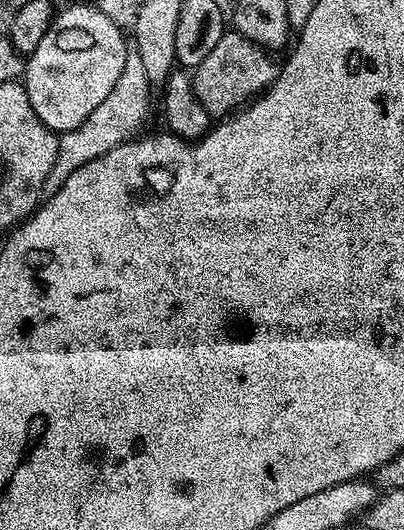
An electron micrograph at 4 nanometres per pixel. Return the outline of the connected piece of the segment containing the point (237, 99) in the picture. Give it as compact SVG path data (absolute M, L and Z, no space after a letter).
M228 30L222 38L218 38L218 46L214 46L214 50L210 50L210 54L206 54L206 58L202 58L200 65L194 69L196 93L209 117L227 117L273 84L278 64L268 56L271 55L265 49L250 42L250 38L241 32Z

